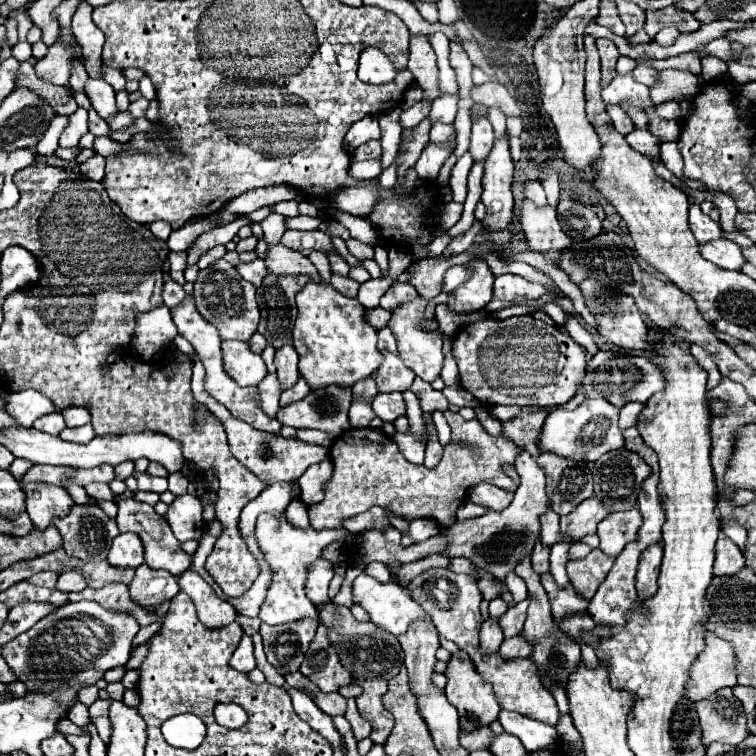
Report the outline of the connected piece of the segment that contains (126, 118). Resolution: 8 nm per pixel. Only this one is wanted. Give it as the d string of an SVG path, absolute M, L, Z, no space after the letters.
M125 111L125 113L117 113L117 115L109 117L107 123L109 123L109 127L113 131L125 131L125 129L129 129L135 123L135 117L129 111Z

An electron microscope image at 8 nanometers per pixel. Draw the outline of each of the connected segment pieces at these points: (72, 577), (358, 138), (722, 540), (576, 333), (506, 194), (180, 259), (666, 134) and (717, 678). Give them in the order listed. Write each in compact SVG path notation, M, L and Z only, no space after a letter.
M75 569L61 573L57 579L57 589L61 589L61 591L82 591L86 587L84 577Z
M367 115L351 125L351 129L345 135L345 147L353 151L367 139L379 139L379 121L375 115Z
M723 533L719 535L719 541L717 541L717 557L715 557L715 575L717 577L725 577L725 575L735 575L737 571L743 569L745 565L745 557L743 553L739 551L739 547L727 539Z
M567 317L567 325L565 325L565 331L589 353L589 355L595 355L595 351L599 351L599 345L595 343L593 335L579 323L577 317Z
M507 137L494 141L484 169L481 201L487 207L487 215L483 219L483 229L499 231L505 229L513 217L513 159L509 155Z
M171 251L169 253L169 263L171 263L171 279L175 279L177 283L185 283L185 277L183 277L183 271L187 267L187 253L185 251Z
M651 117L649 119L649 131L655 133L661 141L677 141L681 127L677 121L665 121L659 117Z
M707 633L707 645L691 667L691 683L687 697L693 701L707 699L721 687L735 687L735 649L729 641L719 639L715 633Z

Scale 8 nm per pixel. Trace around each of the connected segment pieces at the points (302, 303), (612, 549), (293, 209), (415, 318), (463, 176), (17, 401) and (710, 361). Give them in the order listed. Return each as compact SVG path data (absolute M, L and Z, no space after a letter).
M309 281L297 295L293 345L299 353L299 373L311 389L331 383L353 385L373 375L383 363L383 355L377 349L377 331L365 319L365 307L323 281Z
M637 507L629 509L629 511L617 511L617 513L609 513L597 527L597 535L601 539L601 549L607 555L617 557L619 551L623 551L623 547L629 541L635 541L635 535L641 527L643 519Z
M283 201L275 205L275 213L281 213L285 217L295 217L299 215L297 211L297 201Z
M421 295L409 303L403 303L399 305L393 315L391 315L391 321L389 321L389 327L397 339L397 349L399 349L399 355L403 357L403 361L407 363L409 369L415 371L415 375L419 375L423 381L435 381L441 373L441 367L443 367L443 361L445 361L445 355L443 355L443 333L439 329L425 329L423 325L431 323L433 319L425 317L425 307L429 305L429 299L423 299Z
M467 151L463 157L459 157L459 161L455 163L455 167L451 171L449 187L453 191L453 201L457 201L457 203L463 203L463 199L467 195L467 175L469 175L471 165L473 165L473 157Z
M25 389L19 393L7 393L5 395L7 401L7 411L23 425L23 427L31 427L35 419L59 411L59 407L41 391L37 389Z
M691 345L691 353L693 353L693 357L697 359L697 363L709 373L707 389L713 389L715 383L719 383L719 375L721 375L721 373L719 373L719 367L717 367L717 363L715 363L713 353L705 351L701 345Z

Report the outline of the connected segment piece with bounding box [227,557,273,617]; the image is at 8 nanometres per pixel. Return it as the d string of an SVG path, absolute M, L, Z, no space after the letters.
M265 557L261 559L261 575L257 577L257 581L251 585L251 589L241 595L241 597L227 597L227 601L237 609L237 613L241 615L249 615L249 617L257 617L259 613L259 607L267 595L267 589L271 585L271 577L273 577L273 571L271 567L267 565Z

